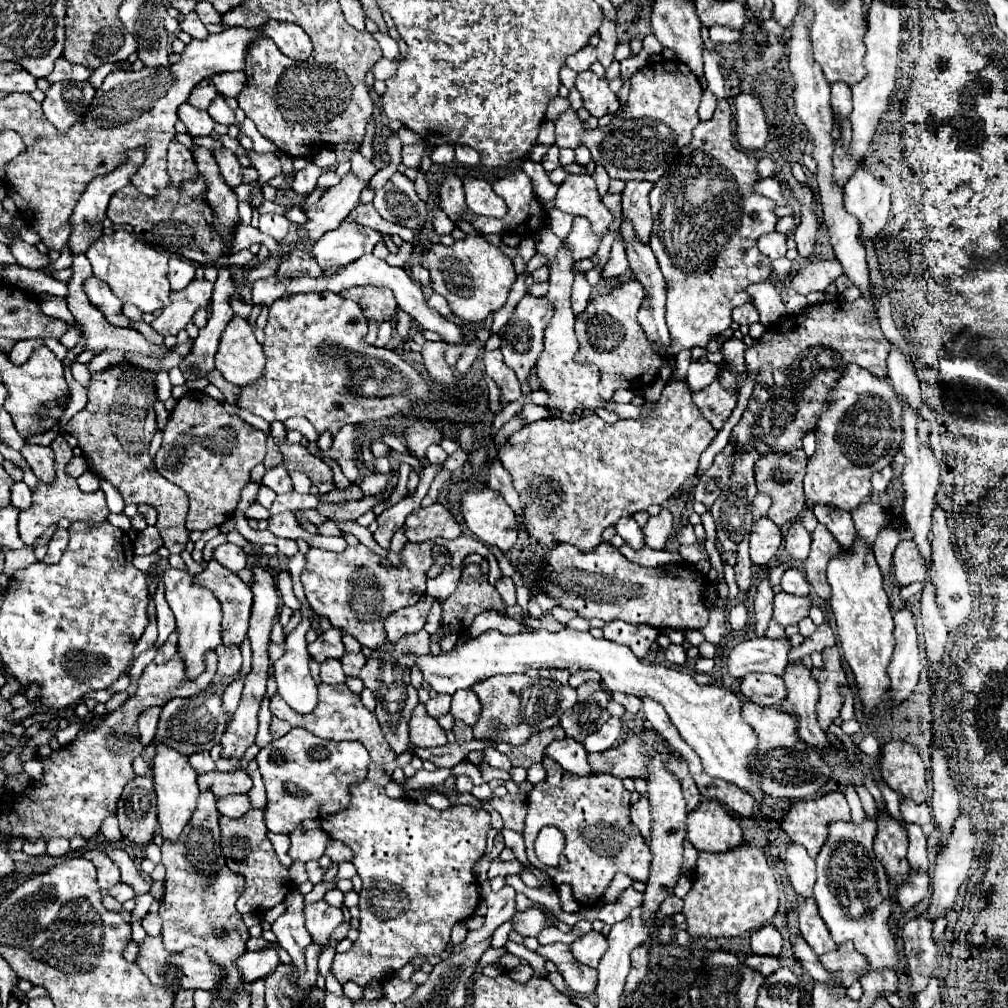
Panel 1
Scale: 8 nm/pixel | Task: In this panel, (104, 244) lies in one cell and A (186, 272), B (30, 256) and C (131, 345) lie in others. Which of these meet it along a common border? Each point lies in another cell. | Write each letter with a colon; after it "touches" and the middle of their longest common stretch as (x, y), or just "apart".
A: touches (167, 274)
B: apart
C: touches (89, 262)

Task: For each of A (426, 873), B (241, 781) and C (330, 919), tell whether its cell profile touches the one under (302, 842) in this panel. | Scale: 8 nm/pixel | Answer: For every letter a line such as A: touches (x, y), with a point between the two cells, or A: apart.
A: touches (326, 832)
B: apart
C: apart

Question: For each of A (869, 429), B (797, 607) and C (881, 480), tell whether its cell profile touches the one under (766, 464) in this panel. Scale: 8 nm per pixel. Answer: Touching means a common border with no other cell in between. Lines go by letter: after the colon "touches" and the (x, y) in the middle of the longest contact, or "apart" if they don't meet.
A: touches (803, 482)
B: apart
C: apart

